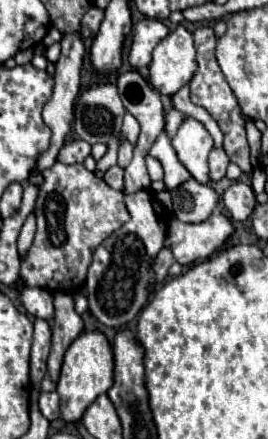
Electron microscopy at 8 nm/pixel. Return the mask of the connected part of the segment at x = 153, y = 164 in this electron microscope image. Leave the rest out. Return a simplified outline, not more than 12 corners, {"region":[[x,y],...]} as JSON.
{"region":[[148,155],[146,166],[152,181],[163,180],[164,171],[157,159]]}

